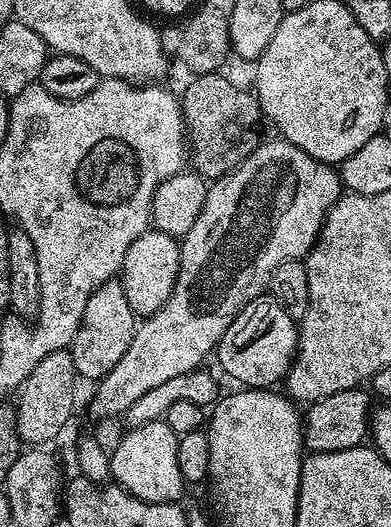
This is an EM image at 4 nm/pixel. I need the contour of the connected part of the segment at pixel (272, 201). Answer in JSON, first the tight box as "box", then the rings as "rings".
{"box":[90,139,344,417],"rings":[[[277,139],[278,141],[263,140],[257,148],[254,149],[252,155],[225,176],[213,180],[207,188],[204,207],[201,208],[200,215],[196,217],[196,222],[192,223],[192,228],[183,238],[181,238],[179,249],[180,255],[180,271],[176,283],[172,287],[172,295],[168,299],[168,303],[164,303],[164,307],[160,307],[160,311],[150,314],[135,328],[132,335],[132,343],[128,343],[128,351],[124,351],[124,356],[120,358],[120,363],[116,363],[116,367],[112,367],[112,371],[108,371],[108,375],[104,375],[101,381],[97,382],[94,398],[90,401],[90,409],[98,417],[114,417],[124,415],[128,411],[128,407],[132,407],[132,403],[136,403],[136,399],[140,399],[140,395],[145,395],[147,391],[152,391],[152,387],[160,387],[160,383],[168,383],[168,379],[176,379],[180,375],[192,372],[193,369],[199,368],[203,364],[202,360],[206,356],[213,354],[218,348],[220,339],[228,331],[228,327],[234,322],[234,317],[238,314],[249,301],[257,301],[259,297],[267,292],[270,283],[270,273],[276,271],[276,267],[280,267],[280,263],[285,261],[302,261],[311,248],[317,243],[318,234],[321,231],[322,224],[325,221],[326,213],[338,201],[339,197],[344,193],[342,188],[342,178],[339,170],[333,165],[326,165],[322,161],[312,159],[312,155],[308,155],[304,151],[300,151],[300,147],[296,147],[291,141],[285,139]]]}

